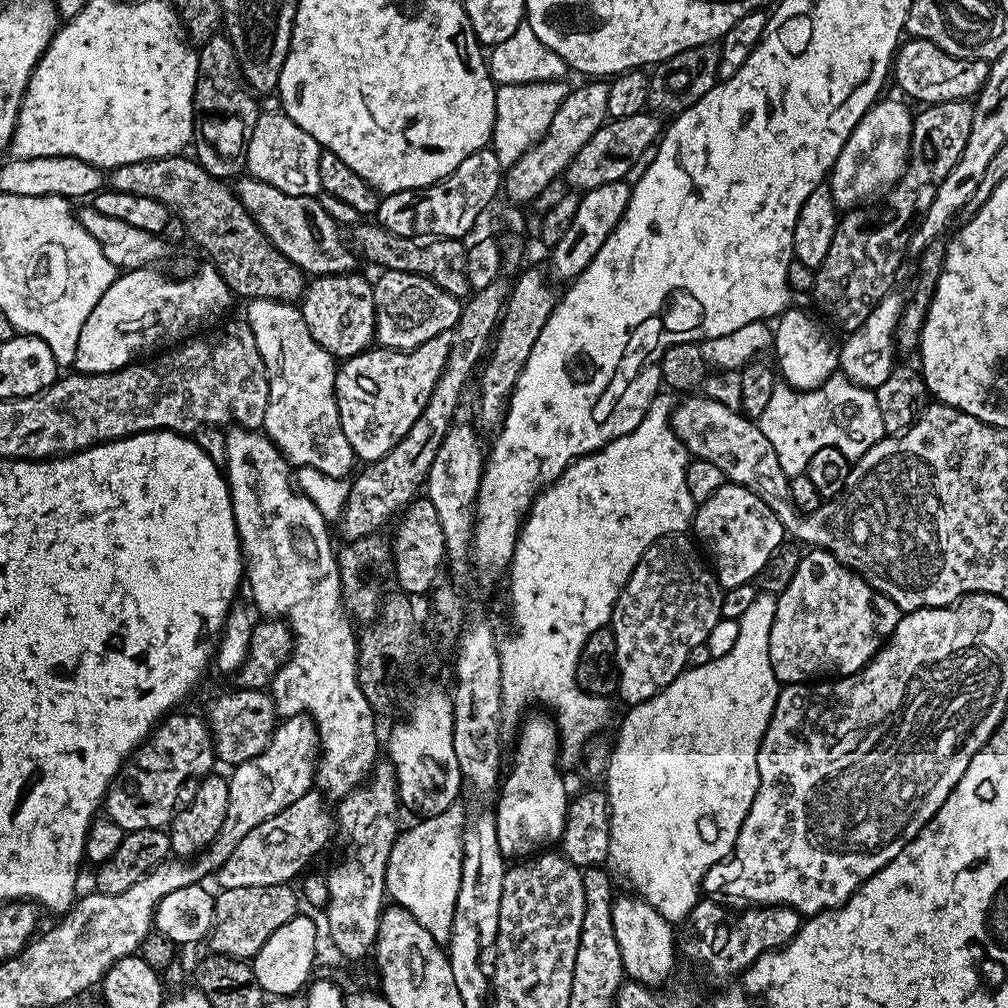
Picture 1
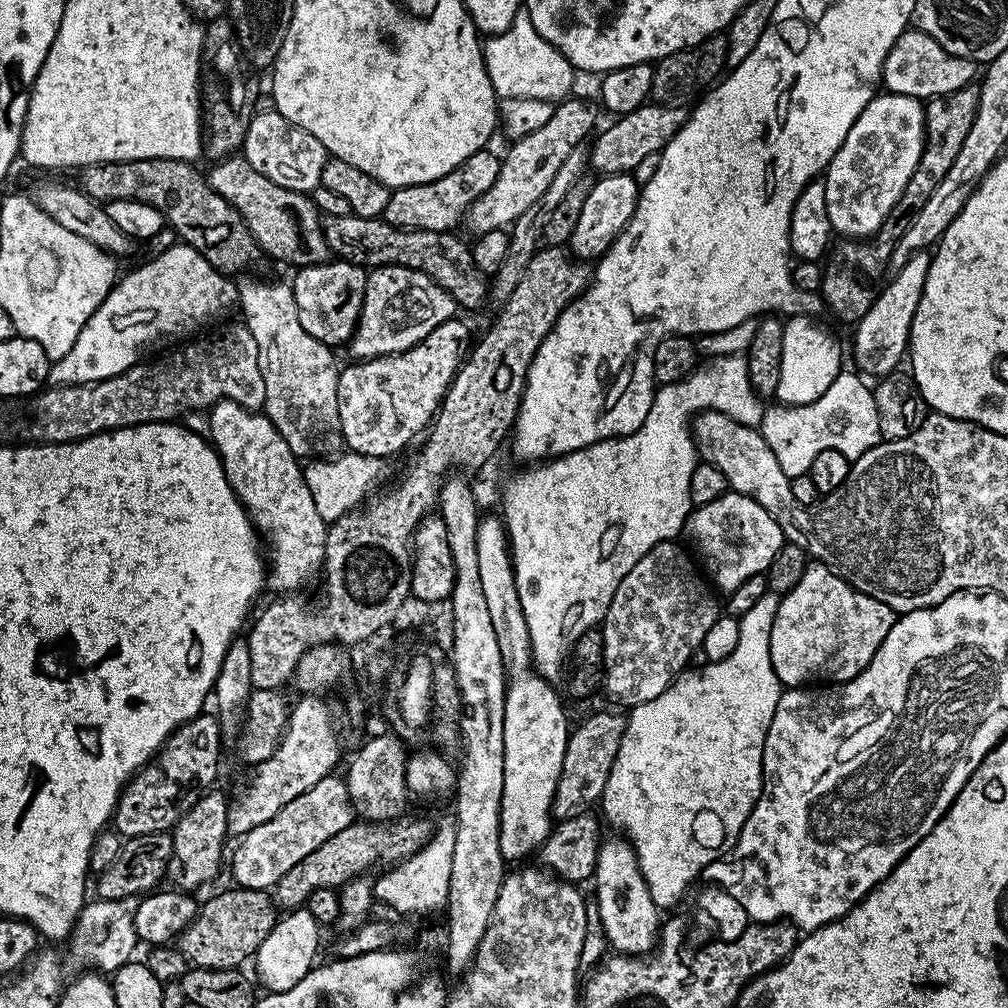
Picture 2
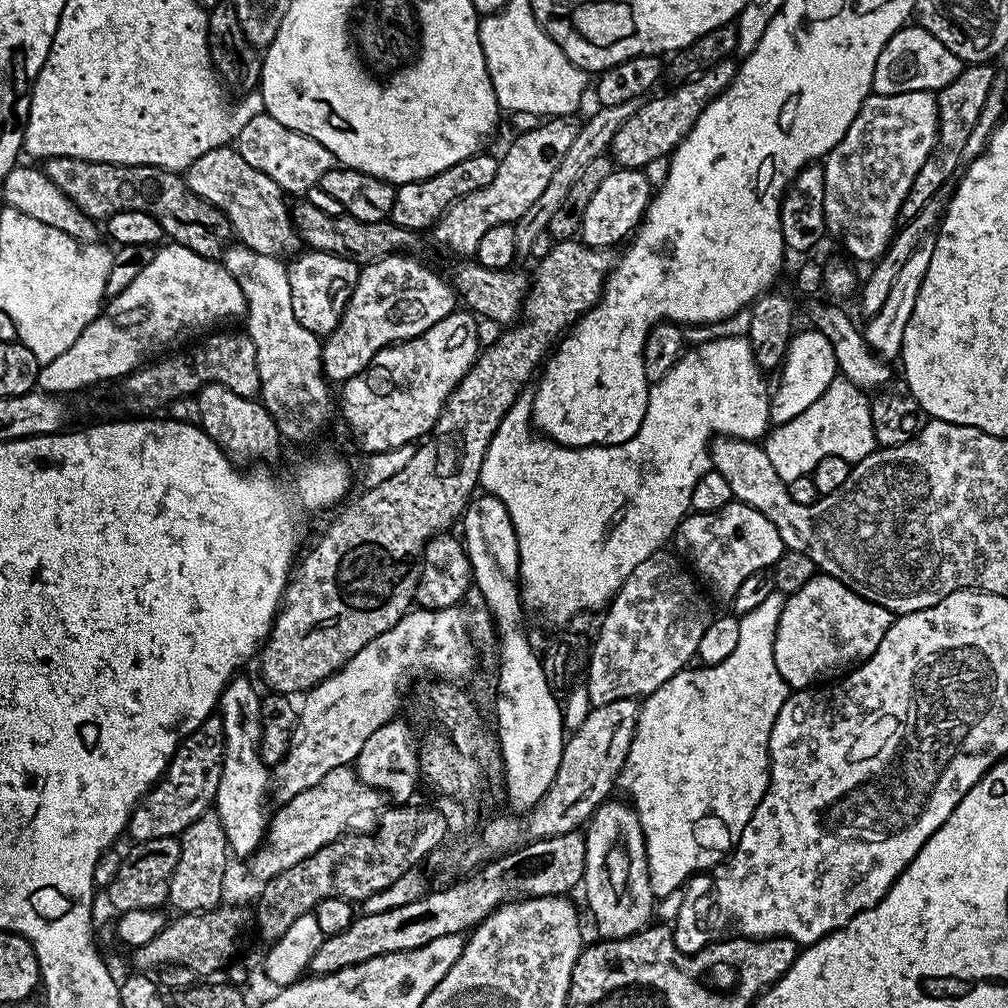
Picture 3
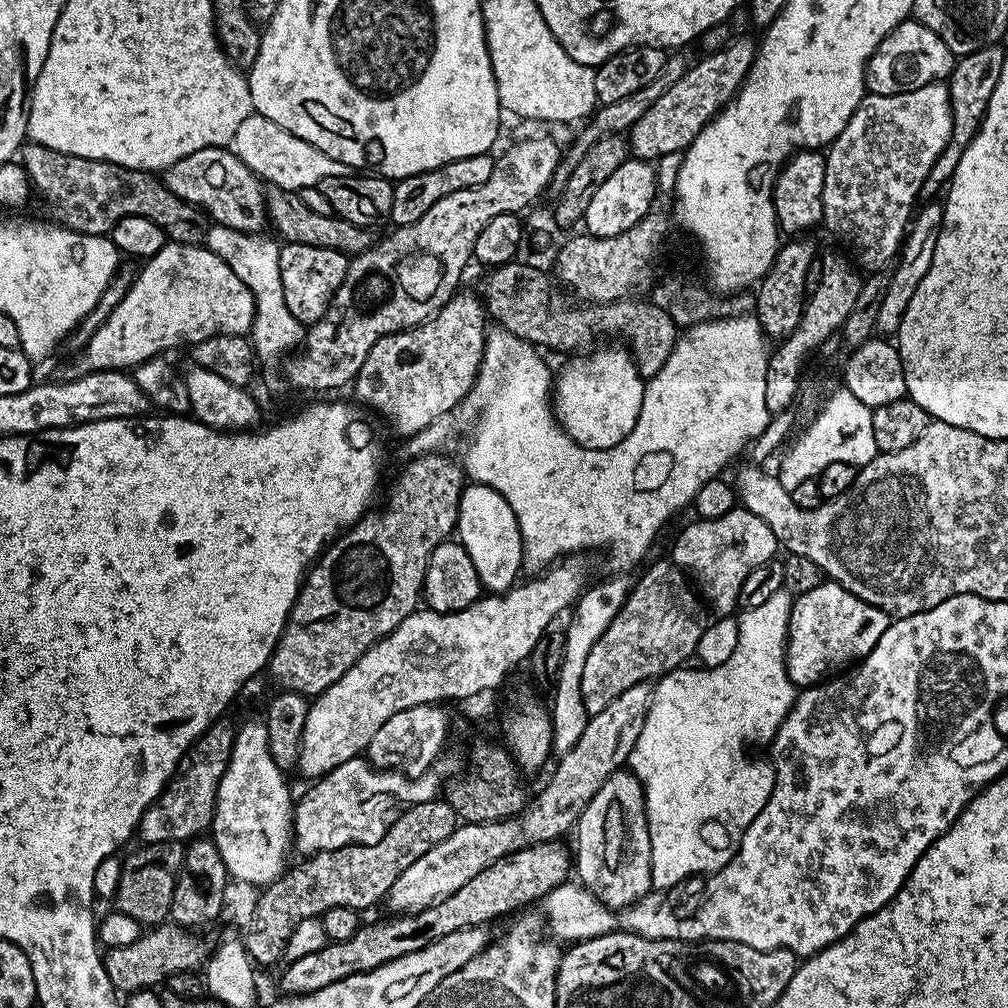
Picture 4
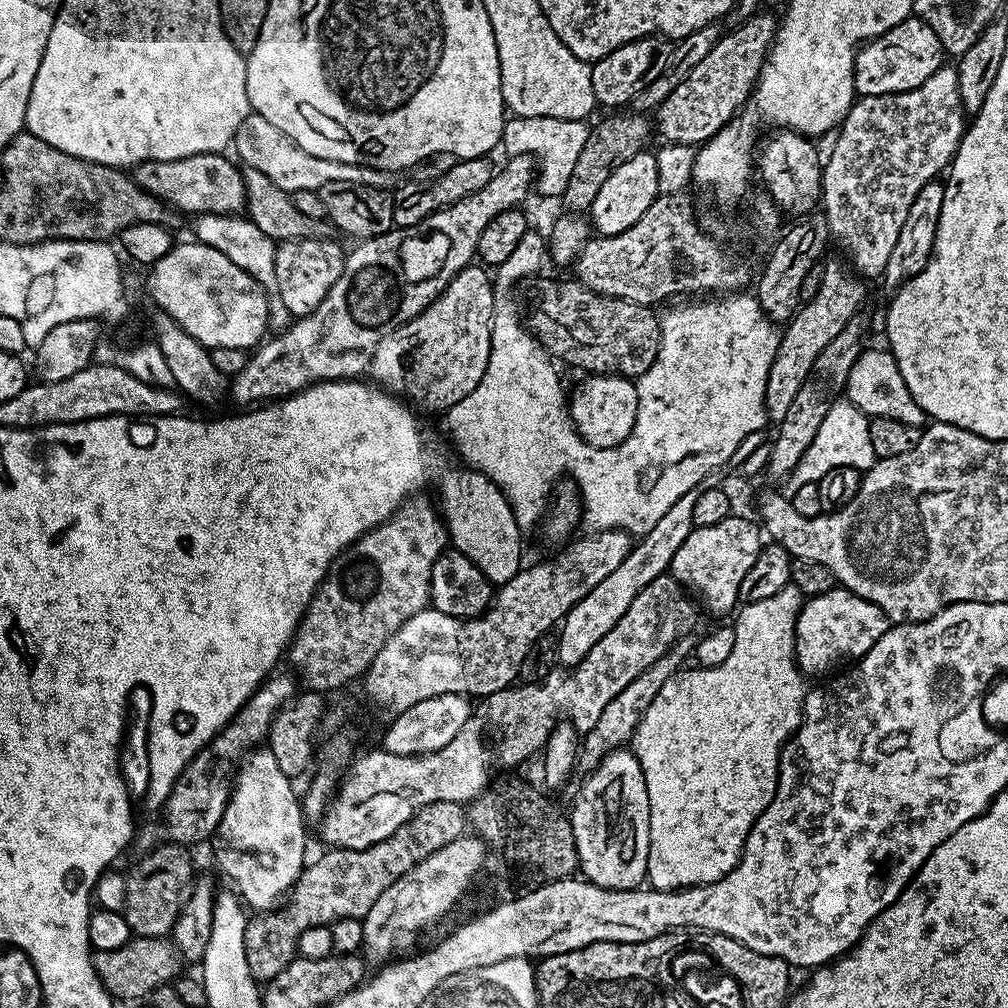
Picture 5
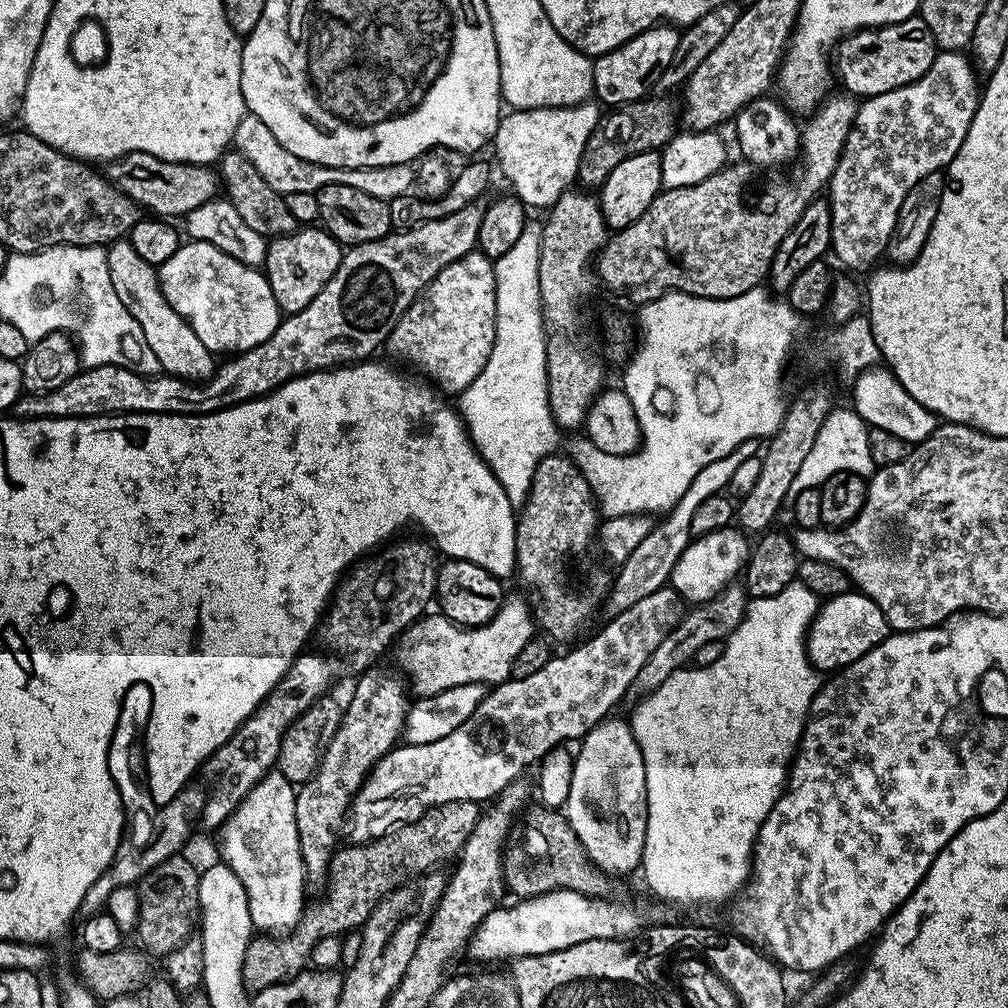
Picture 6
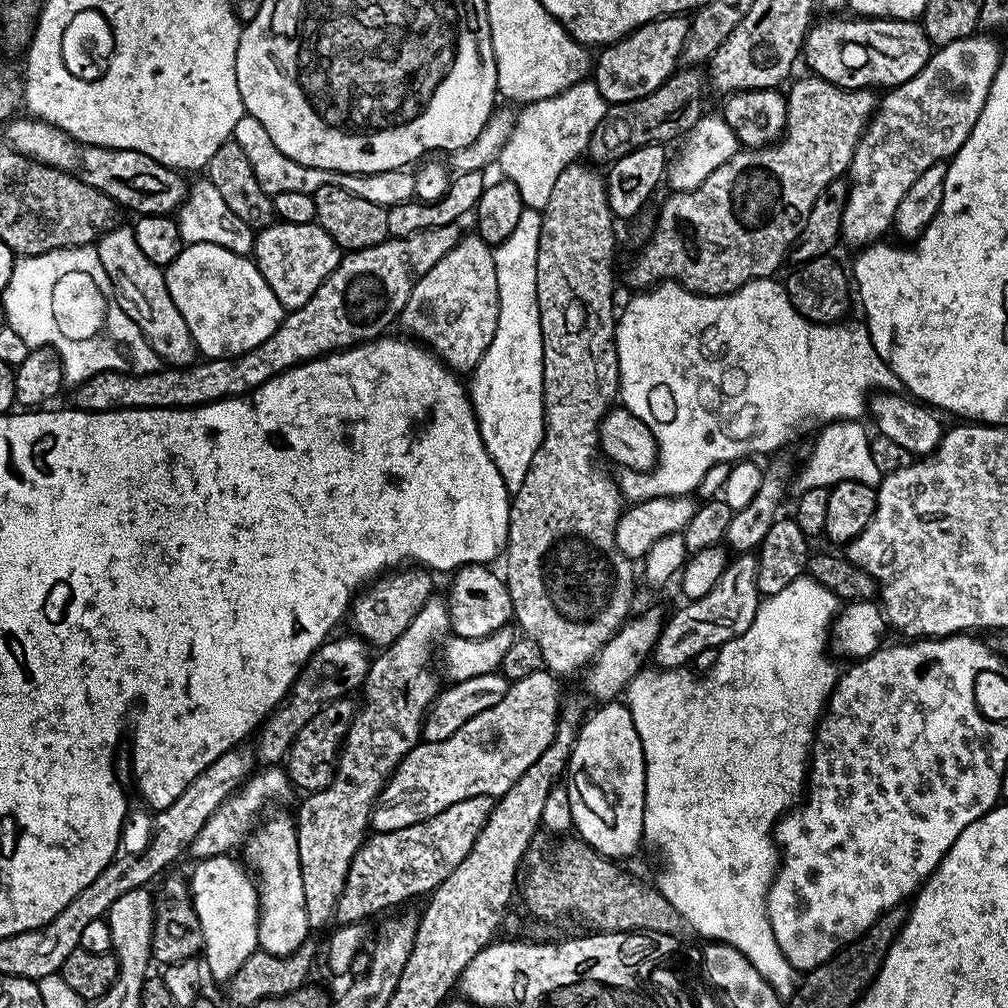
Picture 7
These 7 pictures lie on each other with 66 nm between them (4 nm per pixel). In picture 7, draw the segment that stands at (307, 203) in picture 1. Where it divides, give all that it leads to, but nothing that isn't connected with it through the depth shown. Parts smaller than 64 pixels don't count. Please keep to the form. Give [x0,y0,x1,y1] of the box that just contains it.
[2,119,190,216]

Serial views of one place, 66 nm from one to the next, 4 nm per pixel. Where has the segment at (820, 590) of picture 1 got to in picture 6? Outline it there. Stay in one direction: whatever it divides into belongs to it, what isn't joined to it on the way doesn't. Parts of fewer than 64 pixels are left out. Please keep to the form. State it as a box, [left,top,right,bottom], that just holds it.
[808,590,890,674]

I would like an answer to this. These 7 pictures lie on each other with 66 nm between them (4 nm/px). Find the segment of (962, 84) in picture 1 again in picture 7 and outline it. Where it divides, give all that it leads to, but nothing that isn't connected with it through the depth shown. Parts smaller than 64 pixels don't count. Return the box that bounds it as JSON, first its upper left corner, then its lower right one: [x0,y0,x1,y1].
[802,18,934,90]

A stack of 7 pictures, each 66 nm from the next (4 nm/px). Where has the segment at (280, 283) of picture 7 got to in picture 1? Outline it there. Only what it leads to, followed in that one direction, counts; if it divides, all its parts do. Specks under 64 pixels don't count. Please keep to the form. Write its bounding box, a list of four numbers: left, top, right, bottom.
[298,275,376,358]

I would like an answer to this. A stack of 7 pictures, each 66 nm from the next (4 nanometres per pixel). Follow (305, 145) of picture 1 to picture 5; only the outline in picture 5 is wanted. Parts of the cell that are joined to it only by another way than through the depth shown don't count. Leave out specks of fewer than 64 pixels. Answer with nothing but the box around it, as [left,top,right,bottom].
[234,114,394,194]

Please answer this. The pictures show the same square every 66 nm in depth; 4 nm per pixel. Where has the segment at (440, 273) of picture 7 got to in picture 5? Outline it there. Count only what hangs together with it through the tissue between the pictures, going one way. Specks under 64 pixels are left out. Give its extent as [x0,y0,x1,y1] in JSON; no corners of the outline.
[370,266,495,410]

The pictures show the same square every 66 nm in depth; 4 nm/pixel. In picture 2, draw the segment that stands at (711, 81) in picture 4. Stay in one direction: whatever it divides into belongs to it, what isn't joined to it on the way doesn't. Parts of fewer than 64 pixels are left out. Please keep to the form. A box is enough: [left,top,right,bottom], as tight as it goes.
[591,102,686,176]

